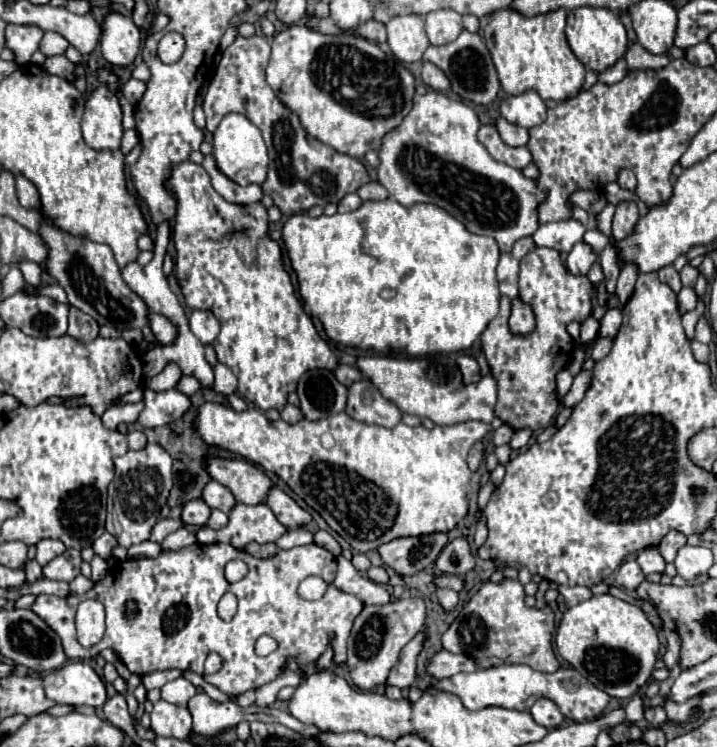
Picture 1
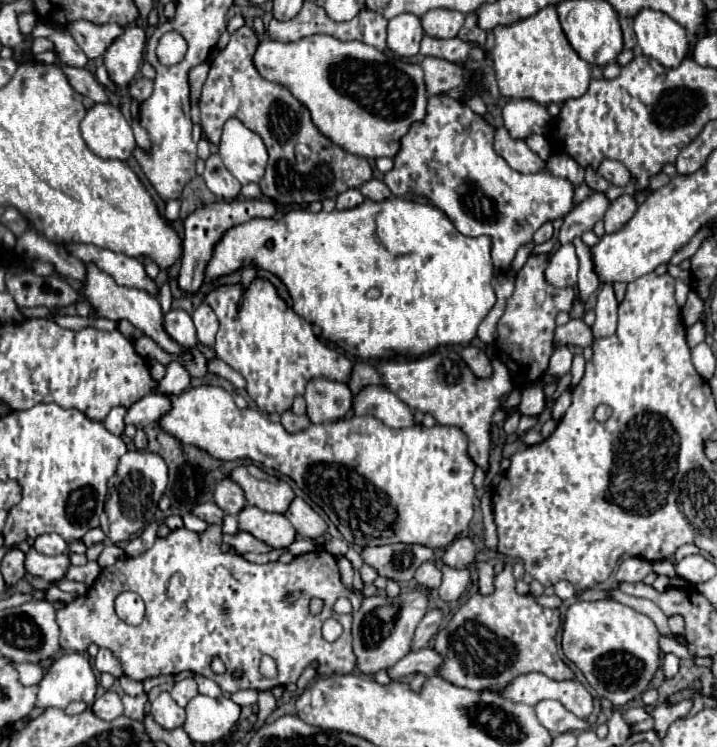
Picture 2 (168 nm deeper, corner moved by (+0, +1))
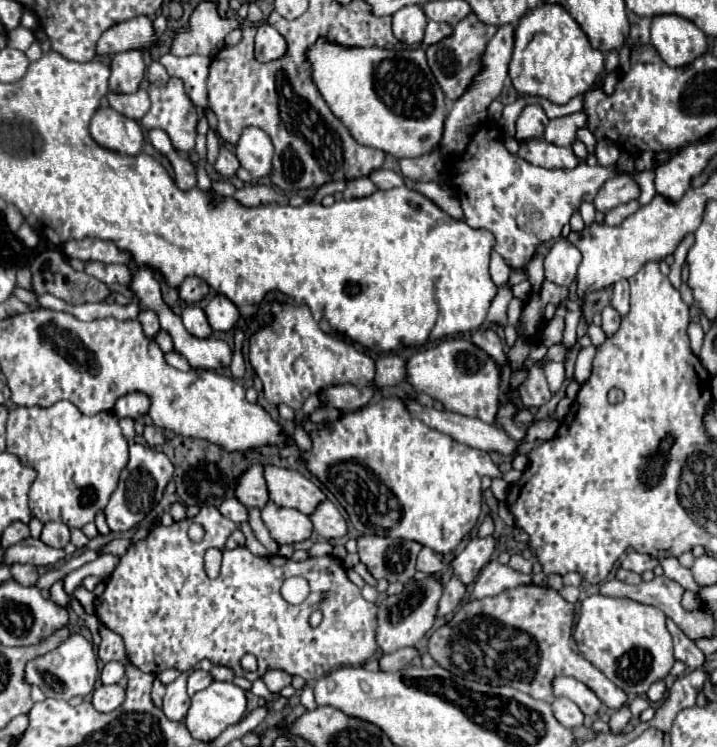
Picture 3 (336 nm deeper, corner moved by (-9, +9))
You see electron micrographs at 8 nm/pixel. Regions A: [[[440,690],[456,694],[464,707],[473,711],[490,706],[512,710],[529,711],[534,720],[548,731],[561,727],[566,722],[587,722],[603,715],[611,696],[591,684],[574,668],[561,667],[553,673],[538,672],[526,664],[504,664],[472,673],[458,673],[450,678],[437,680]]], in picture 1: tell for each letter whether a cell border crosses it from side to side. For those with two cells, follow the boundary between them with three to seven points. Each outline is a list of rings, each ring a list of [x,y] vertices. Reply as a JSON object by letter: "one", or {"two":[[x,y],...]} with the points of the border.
{"A":{"two":[[529,711],[529,708],[540,697],[545,697],[551,699],[556,704],[567,720]]}}

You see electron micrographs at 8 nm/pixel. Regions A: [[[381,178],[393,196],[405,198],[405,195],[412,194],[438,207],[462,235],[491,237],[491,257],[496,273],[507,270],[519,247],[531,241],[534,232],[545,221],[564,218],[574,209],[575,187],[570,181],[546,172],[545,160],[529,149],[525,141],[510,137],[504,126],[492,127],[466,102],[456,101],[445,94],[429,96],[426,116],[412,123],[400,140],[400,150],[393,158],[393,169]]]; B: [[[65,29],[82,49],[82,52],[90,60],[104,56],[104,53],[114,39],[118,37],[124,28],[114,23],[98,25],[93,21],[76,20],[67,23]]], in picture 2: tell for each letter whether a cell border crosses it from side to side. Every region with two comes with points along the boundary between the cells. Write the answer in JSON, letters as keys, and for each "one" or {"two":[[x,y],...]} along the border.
{"A":{"two":[[495,128],[492,142],[493,150],[514,169],[525,173],[544,170]]},"B":"one"}

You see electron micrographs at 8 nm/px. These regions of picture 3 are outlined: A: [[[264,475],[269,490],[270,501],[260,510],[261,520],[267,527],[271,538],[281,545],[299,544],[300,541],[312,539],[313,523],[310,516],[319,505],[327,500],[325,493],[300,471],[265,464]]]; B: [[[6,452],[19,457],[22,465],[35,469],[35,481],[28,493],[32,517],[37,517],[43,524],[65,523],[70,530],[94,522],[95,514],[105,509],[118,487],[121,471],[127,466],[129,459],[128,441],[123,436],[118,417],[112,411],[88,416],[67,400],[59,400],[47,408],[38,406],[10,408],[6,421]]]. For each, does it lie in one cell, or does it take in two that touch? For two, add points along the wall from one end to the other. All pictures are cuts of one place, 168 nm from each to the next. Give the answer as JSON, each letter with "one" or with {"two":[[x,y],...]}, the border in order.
{"A":{"two":[[270,501],[272,500],[280,506],[296,508],[309,516]]},"B":"one"}

